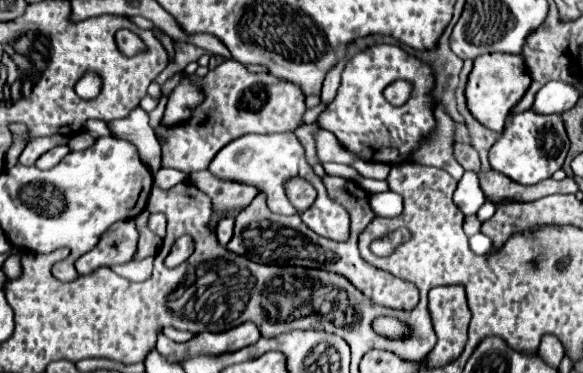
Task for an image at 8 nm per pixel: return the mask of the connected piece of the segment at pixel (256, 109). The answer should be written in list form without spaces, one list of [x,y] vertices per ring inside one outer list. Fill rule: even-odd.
[[[224,60],[206,76],[190,74],[190,84],[202,90],[202,104],[192,108],[186,122],[176,126],[158,126],[154,130],[162,146],[162,168],[174,168],[184,174],[206,170],[212,158],[228,142],[244,134],[296,130],[306,112],[304,94],[298,86],[272,74],[252,74],[238,60]]]

